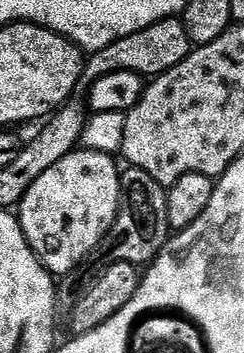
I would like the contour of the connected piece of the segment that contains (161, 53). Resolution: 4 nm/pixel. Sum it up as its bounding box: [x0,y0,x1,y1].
[81,17,192,87]

